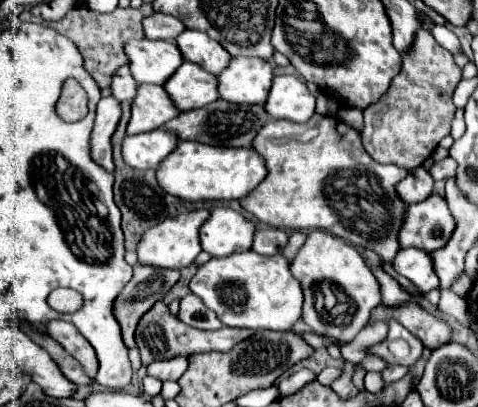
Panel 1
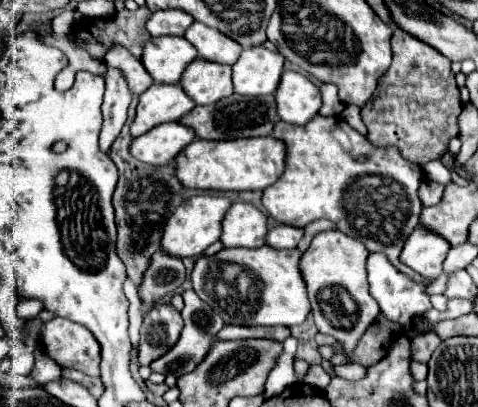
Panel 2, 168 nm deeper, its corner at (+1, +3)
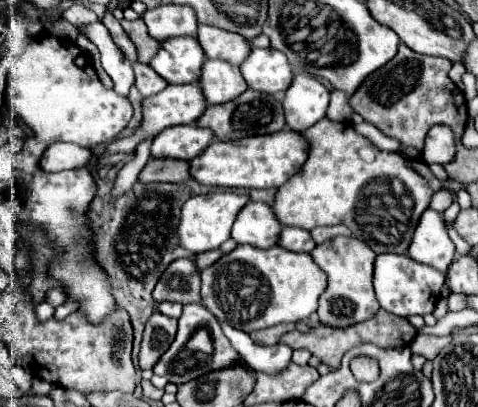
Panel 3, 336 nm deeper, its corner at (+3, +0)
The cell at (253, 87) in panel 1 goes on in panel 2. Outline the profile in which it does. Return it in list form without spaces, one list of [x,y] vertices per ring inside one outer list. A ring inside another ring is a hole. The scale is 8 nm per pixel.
[[[252,46],[242,52],[232,66],[234,92],[244,96],[274,94],[284,72],[286,58],[280,52],[270,52],[264,46]]]

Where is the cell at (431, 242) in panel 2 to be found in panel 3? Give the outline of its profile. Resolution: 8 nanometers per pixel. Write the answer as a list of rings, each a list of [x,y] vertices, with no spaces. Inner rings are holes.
[[[426,209],[414,231],[408,255],[422,265],[430,265],[438,271],[446,271],[454,259],[454,243],[448,237],[442,213]]]

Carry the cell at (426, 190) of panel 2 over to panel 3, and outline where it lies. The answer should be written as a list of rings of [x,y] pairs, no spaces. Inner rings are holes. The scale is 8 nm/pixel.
[[[438,191],[438,193],[434,193],[434,197],[430,199],[430,209],[442,213],[450,203],[452,203],[450,193],[448,193],[448,191]]]

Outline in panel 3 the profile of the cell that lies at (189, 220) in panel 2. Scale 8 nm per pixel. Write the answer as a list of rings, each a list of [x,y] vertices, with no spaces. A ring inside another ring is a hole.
[[[226,189],[210,191],[206,195],[198,195],[198,197],[190,197],[182,205],[182,215],[180,215],[180,225],[178,225],[180,245],[184,249],[192,251],[194,255],[210,251],[210,249],[218,249],[230,237],[230,227],[238,215],[238,211],[246,203],[248,203],[248,195],[238,195],[238,193],[226,191]]]

